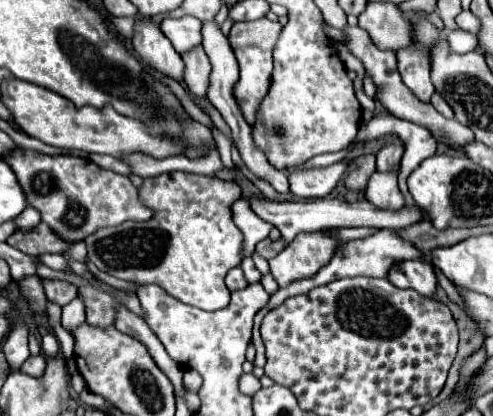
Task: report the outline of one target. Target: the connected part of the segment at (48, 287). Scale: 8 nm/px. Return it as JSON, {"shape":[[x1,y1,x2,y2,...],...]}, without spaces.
{"shape":[[40,278,40,284,46,292,46,298,56,302,58,306,64,306,72,298,76,298,76,286,72,286,68,282,54,282,54,280,48,280,48,278]]}

